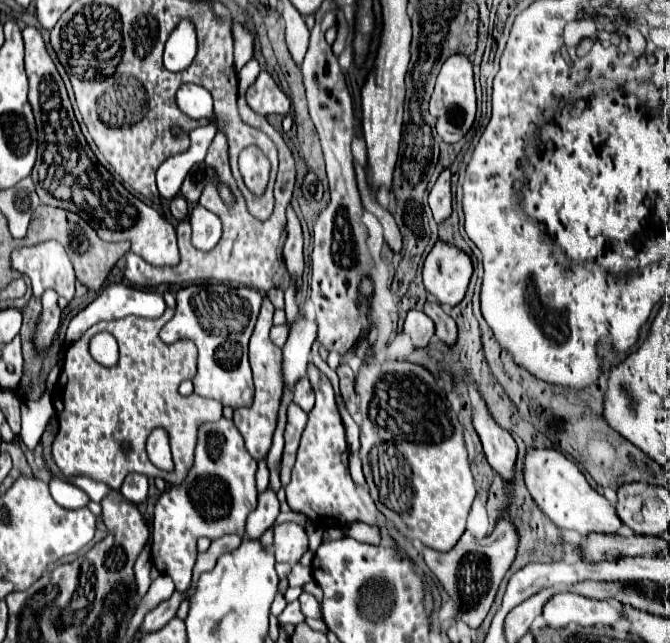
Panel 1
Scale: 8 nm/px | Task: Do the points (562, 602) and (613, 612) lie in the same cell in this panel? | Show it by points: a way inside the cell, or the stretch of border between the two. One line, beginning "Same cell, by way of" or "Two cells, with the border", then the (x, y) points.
Same cell, by way of (587, 619)

